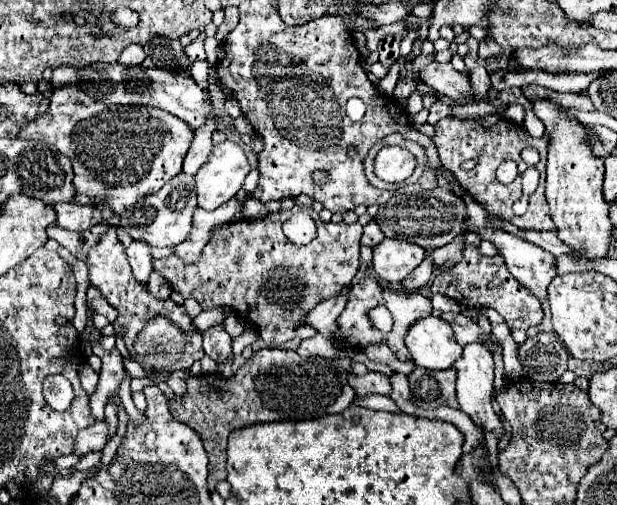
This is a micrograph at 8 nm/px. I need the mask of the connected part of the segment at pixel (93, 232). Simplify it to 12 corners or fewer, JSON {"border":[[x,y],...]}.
{"border":[[95,225],[89,231],[65,231],[47,227],[47,237],[67,247],[79,261],[87,259],[97,239],[111,225]]}

